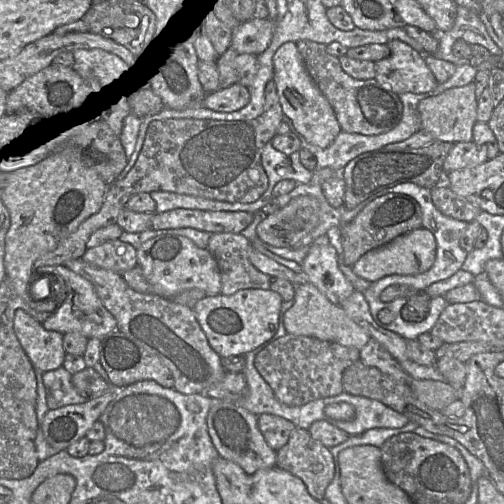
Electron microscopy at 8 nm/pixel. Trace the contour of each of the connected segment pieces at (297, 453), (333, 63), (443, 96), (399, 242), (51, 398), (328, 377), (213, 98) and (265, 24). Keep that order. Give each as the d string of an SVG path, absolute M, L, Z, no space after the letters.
M297 428L288 442L276 451L276 466L298 477L306 486L309 495L316 499L325 499L325 491L334 478L335 467L330 449L313 439L307 429Z
M299 40L295 43L309 75L331 104L341 131L379 135L397 126L402 117L403 106L399 96L388 86L376 78L353 78L343 70L339 58L326 51L323 43L310 40Z
M472 82L462 87L447 89L436 96L426 97L418 103L418 112L421 118L420 130L429 133L434 140L452 144L470 142L473 126L477 122L475 85Z
M421 227L362 255L352 266L354 274L375 282L392 274L420 274L428 271L436 258L437 244L434 235Z
M64 366L43 374L43 383L49 410L71 404L83 404L88 401L87 398L81 396L74 388L72 376Z
M287 333L261 350L256 355L254 364L281 403L301 406L320 398L341 394L344 391L343 372L358 361L359 357L360 350L357 348Z
M236 82L227 88L207 93L201 105L218 112L233 112L246 106L249 101L248 87Z
M270 18L234 24L230 47L238 54L259 55L270 45L274 27L275 21Z

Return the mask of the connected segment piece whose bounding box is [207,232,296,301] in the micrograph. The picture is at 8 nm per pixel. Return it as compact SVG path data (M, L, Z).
M220 232L211 234L207 249L215 257L222 279L223 295L232 295L242 289L263 289L279 293L283 301L295 297L295 285L285 278L272 276L258 270L249 260L249 254L254 249L252 242L243 234Z

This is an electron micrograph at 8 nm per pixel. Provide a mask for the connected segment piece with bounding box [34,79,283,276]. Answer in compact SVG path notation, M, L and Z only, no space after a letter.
M273 79L267 82L264 96L262 114L250 120L181 118L151 122L142 149L127 175L108 186L97 213L82 222L53 251L34 262L34 276L39 267L65 265L70 260L82 258L91 234L116 224L119 213L135 194L164 191L229 203L258 200L268 187L268 177L261 161L262 149L277 134L283 116Z

